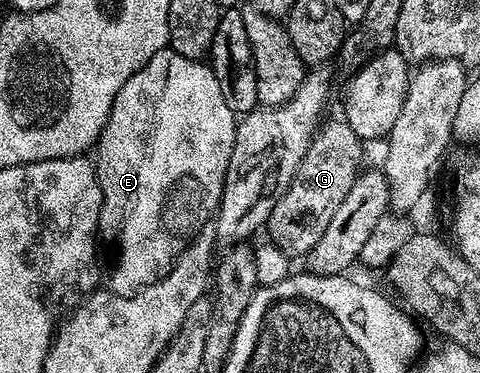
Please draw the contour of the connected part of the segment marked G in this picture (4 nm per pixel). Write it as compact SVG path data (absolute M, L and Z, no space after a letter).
M336 119L328 125L327 122L320 124L305 151L305 159L301 159L301 167L293 183L269 215L265 233L271 236L268 237L270 244L281 247L281 251L292 259L306 258L307 253L317 247L325 227L329 227L329 219L333 219L337 207L344 202L345 195L361 172L359 164L363 161L363 149L364 142L346 121Z

